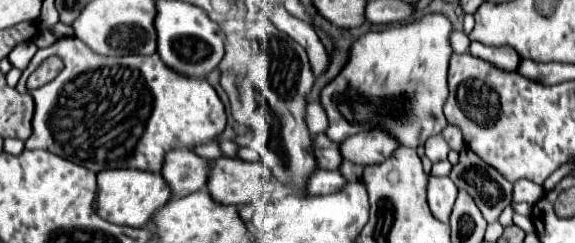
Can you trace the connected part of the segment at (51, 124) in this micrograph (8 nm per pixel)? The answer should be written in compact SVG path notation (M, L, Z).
M68 37L58 39L52 47L38 49L30 65L22 71L22 77L16 85L20 93L26 93L26 79L28 75L48 57L58 55L64 61L62 73L50 81L48 85L32 91L36 101L36 117L34 117L34 133L26 141L26 149L44 149L62 159L74 161L94 173L104 169L142 169L158 173L164 163L164 155L170 149L194 147L216 139L226 127L226 113L224 105L208 83L206 77L188 77L178 71L172 71L164 65L158 53L152 55L124 55L124 57L100 57L92 53L80 39Z

